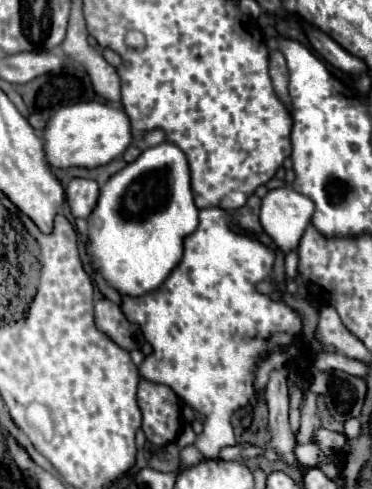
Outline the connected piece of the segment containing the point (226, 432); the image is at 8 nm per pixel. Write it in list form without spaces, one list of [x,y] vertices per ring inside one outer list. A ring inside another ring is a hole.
[[[223,208],[199,210],[199,226],[183,242],[185,258],[181,258],[169,278],[157,290],[143,296],[121,296],[123,314],[127,314],[129,322],[141,326],[145,340],[153,346],[153,352],[139,366],[141,376],[145,380],[169,386],[179,398],[183,398],[185,404],[205,414],[203,434],[197,436],[195,442],[205,458],[217,458],[223,446],[233,444],[233,426],[229,420],[235,410],[249,406],[255,372],[263,358],[271,356],[273,352],[285,352],[291,344],[295,344],[299,348],[299,354],[287,364],[287,386],[289,392],[293,388],[301,390],[301,408],[307,396],[307,384],[303,382],[303,376],[309,368],[309,348],[297,340],[299,332],[303,330],[303,320],[299,312],[287,306],[283,300],[275,302],[267,294],[261,294],[257,290],[257,284],[271,274],[275,256],[255,236],[233,232],[229,228],[229,222],[231,214],[227,214]]]

